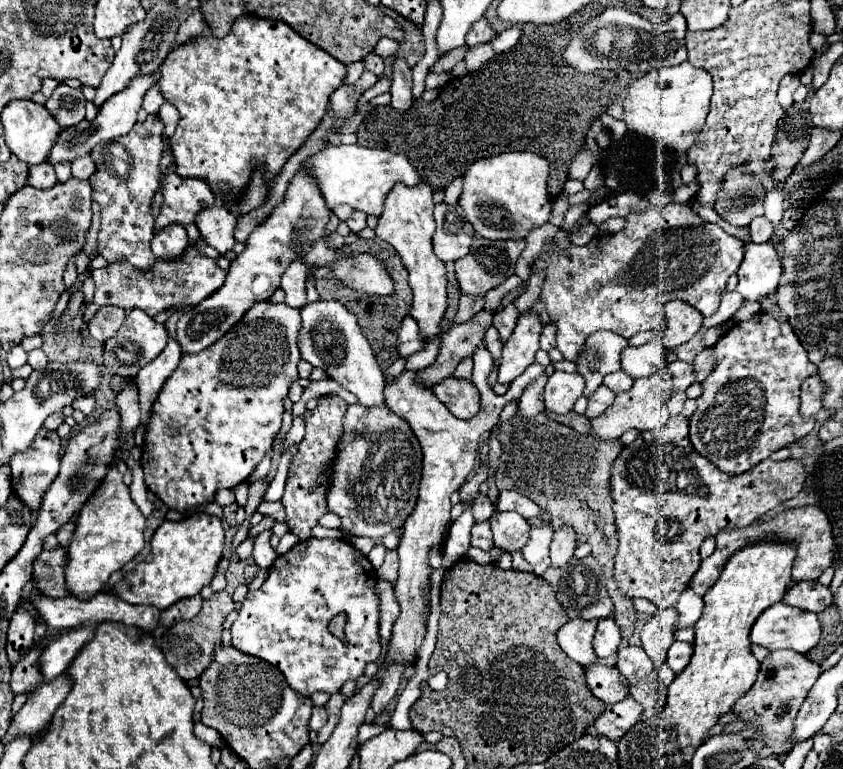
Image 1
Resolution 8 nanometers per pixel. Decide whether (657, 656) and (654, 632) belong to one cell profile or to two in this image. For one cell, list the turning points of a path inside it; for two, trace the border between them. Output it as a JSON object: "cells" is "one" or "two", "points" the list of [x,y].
{"cells":"one","points":[[656,644]]}

